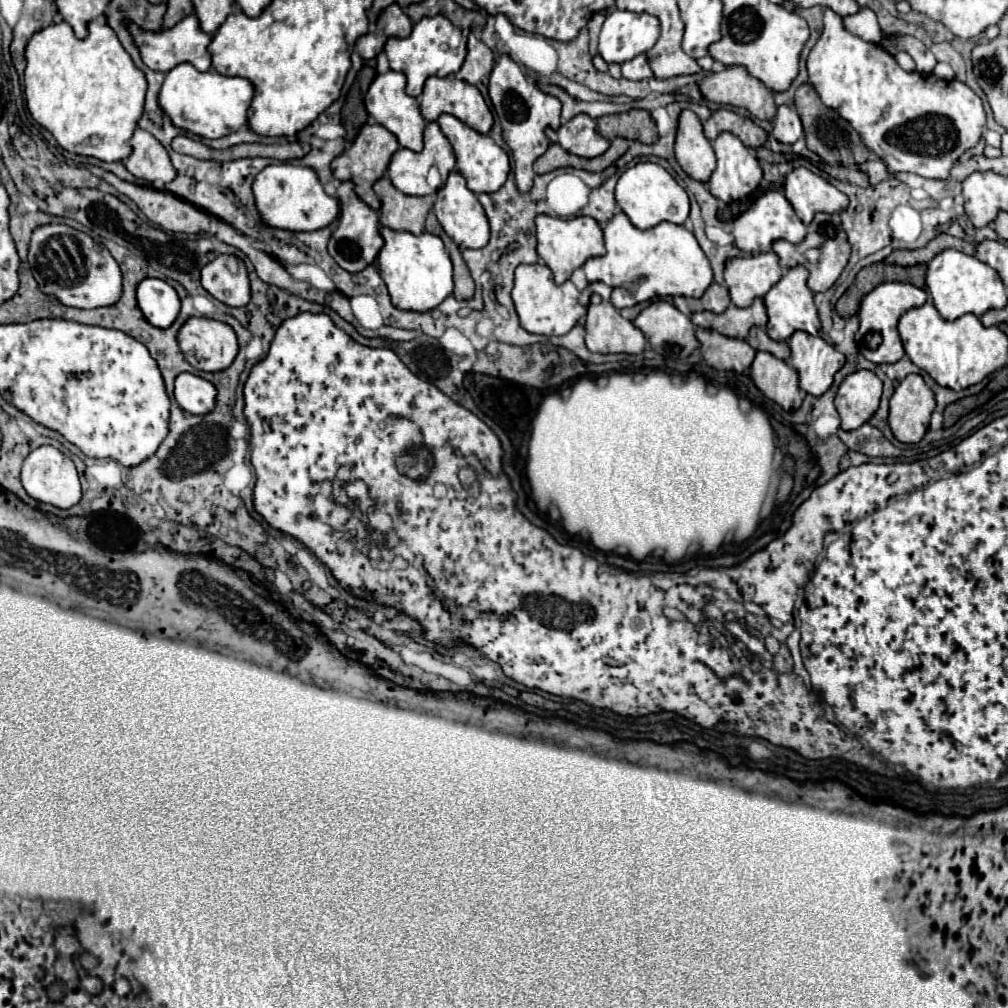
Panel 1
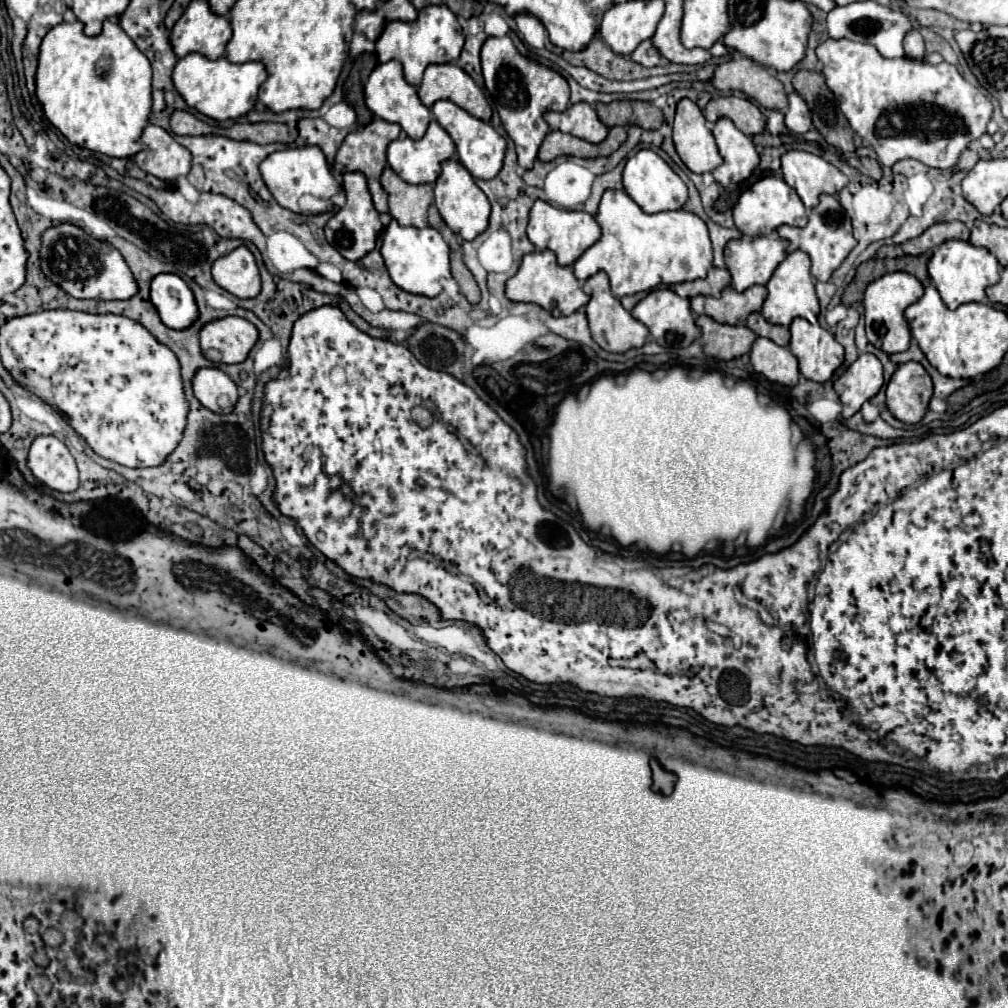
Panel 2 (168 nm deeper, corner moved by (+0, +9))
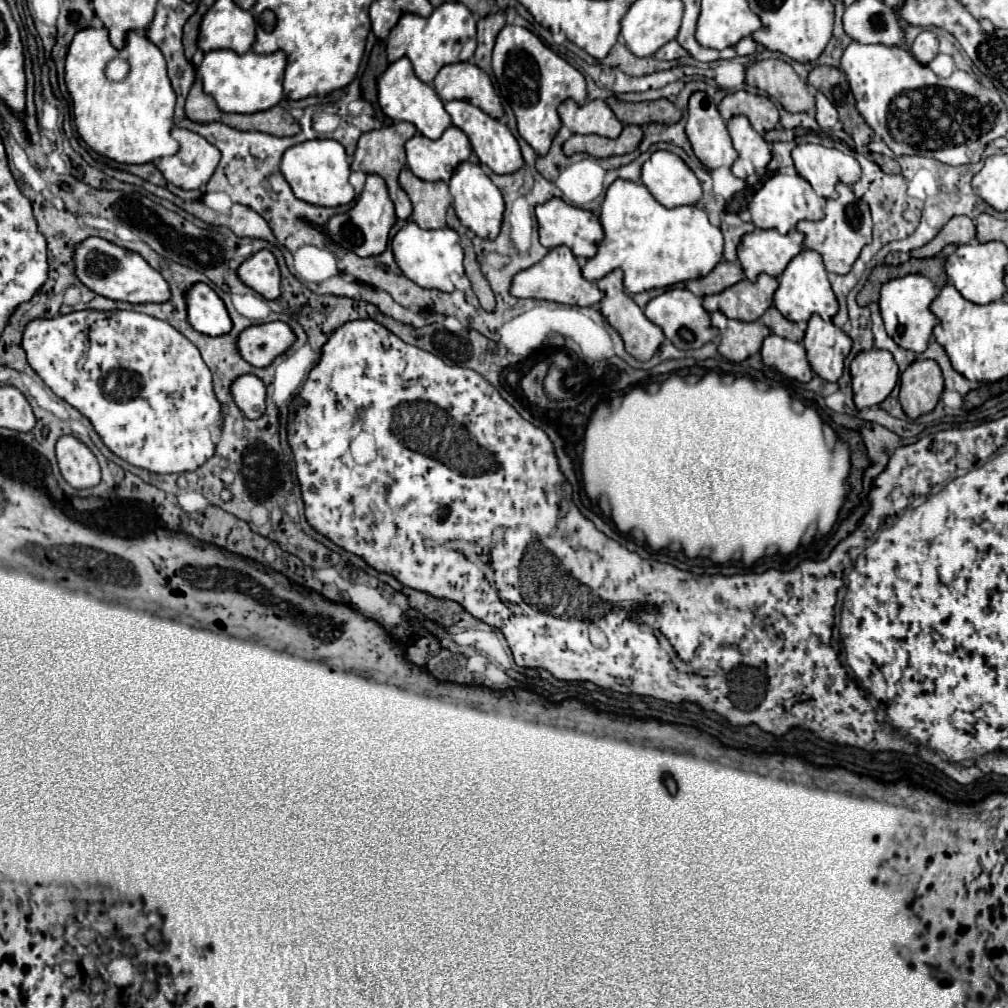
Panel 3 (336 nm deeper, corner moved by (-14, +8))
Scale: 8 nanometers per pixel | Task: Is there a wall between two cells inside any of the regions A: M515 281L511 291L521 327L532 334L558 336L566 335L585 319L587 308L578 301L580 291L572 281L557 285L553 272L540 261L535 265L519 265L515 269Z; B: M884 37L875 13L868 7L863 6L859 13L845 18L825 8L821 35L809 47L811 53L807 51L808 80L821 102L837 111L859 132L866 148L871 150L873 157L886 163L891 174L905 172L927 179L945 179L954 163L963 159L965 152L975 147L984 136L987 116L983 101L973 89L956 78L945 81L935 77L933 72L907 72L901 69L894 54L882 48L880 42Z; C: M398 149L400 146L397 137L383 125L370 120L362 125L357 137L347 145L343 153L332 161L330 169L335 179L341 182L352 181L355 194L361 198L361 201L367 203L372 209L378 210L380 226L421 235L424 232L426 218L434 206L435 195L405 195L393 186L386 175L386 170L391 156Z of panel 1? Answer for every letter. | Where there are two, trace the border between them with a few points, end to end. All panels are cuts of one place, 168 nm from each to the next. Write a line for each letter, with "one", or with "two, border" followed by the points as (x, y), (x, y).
A: one
B: two, border (843, 18), (842, 24), (850, 32), (867, 41), (879, 43)
C: two, border (385, 175), (381, 176), (372, 185), (372, 189), (380, 203), (378, 210)

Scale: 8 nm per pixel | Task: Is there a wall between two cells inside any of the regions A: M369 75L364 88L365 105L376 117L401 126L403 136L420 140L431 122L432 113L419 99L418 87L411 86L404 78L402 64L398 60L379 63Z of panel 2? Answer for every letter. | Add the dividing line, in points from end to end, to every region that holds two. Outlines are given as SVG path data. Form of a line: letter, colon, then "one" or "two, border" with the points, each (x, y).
A: one

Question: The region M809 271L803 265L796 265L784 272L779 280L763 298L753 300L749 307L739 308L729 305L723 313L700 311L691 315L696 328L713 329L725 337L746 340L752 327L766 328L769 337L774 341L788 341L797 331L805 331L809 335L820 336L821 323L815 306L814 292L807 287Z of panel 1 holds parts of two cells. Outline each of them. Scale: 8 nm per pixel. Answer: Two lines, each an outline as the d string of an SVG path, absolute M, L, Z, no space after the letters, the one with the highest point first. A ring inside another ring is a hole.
M796 265L784 272L770 291L763 297L766 307L768 323L766 332L774 341L788 341L797 331L805 331L809 335L820 336L821 323L815 306L814 292L807 287L807 279L810 277L809 271L803 265Z
M757 298L749 307L739 308L732 304L723 313L694 313L691 321L696 328L713 329L725 337L746 340L752 327L766 328L768 316L763 298Z

